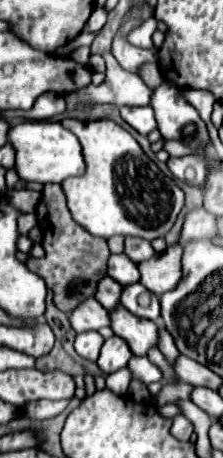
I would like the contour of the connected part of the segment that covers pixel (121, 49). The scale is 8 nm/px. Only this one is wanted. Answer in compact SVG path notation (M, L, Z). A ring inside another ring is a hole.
M130 21L130 23L124 23L120 27L120 31L118 31L118 35L114 37L114 43L112 43L112 53L114 53L114 57L116 57L116 61L120 63L122 69L138 75L138 71L140 71L142 65L146 65L146 63L158 63L158 51L140 49L140 47L134 47L134 45L130 45L130 43L126 43L122 39L122 33L130 31L136 25L140 25L140 21Z

